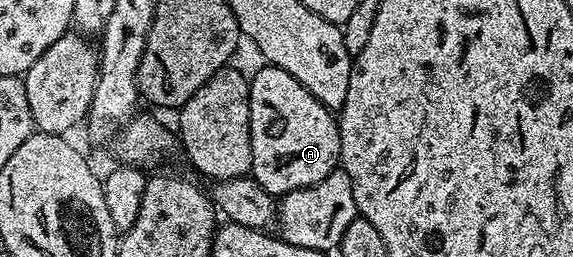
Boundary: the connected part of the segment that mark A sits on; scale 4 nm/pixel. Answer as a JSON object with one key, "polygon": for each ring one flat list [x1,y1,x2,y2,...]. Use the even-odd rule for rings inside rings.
{"polygon":[[261,65,249,79,251,177,268,195,280,197,323,181,341,162,341,129,334,112,323,106,291,73]]}

